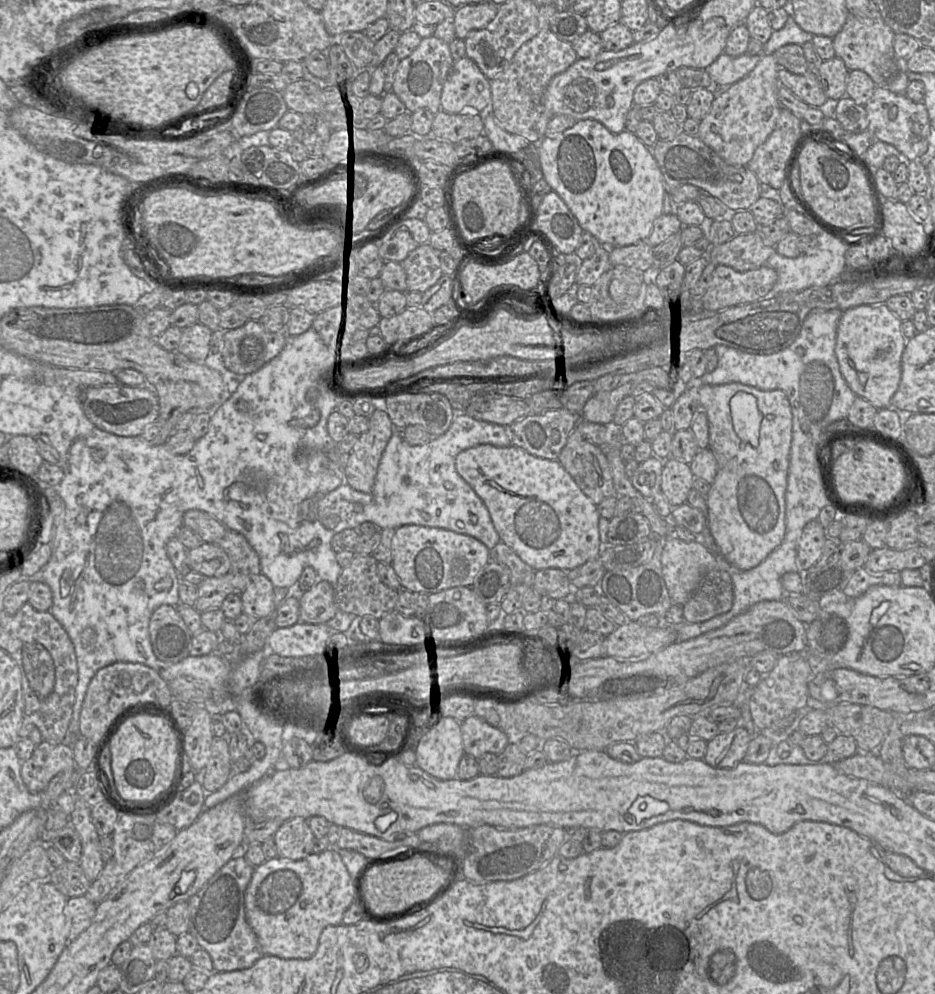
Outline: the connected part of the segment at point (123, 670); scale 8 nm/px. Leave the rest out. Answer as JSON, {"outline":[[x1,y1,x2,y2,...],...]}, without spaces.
{"outline":[[112,663,99,669,88,685,80,712,79,735,95,744,95,749,126,710,144,704,170,706,172,700,169,683,154,669,139,663]]}

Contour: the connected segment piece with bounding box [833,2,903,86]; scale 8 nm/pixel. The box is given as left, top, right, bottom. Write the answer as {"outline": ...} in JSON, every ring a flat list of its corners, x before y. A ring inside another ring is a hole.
{"outline":[[873,6,870,10,860,10,859,12,849,12,848,18,842,29,833,37,835,56,841,58,848,70,862,70,867,73,876,86,885,86,903,68,903,62,894,51,893,30,884,22,880,12]]}

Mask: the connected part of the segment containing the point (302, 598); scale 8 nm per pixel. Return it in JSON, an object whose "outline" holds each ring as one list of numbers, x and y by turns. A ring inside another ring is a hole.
{"outline":[[318,580,305,592,298,593,299,622,307,624,327,624,338,611,335,589,327,581]]}

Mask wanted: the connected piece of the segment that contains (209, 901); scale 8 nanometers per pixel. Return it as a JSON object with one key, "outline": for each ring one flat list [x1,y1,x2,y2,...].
{"outline":[[239,852,188,899,189,932,200,948,211,956,214,971,243,970,264,955,256,934,247,922,245,911,245,892,254,868]]}

